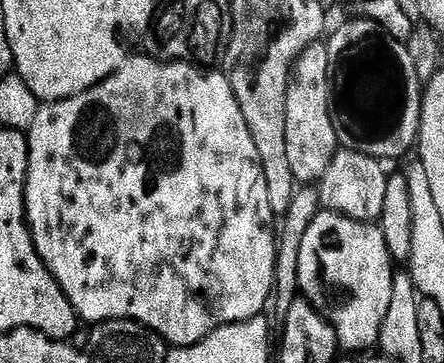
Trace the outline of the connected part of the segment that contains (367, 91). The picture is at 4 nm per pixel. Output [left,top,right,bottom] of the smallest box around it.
[326,20,424,163]

